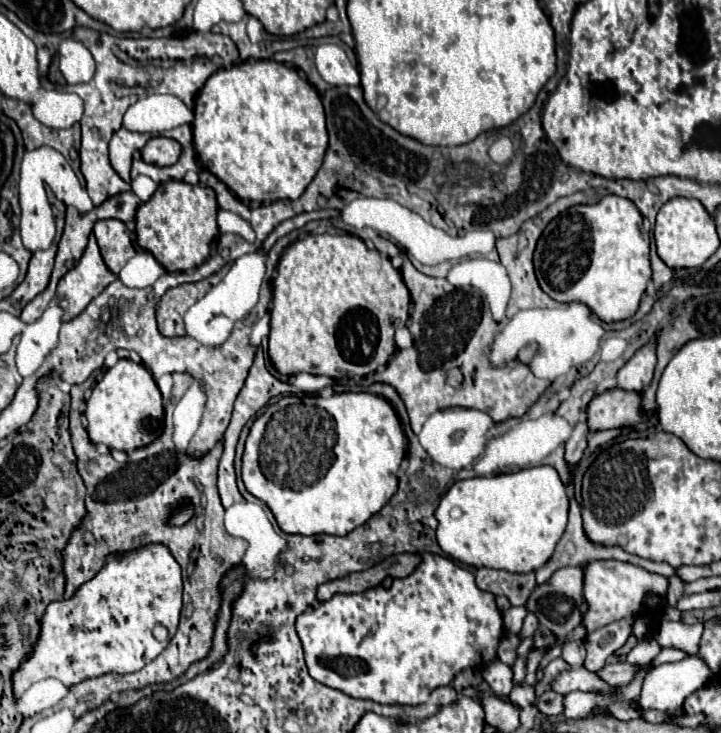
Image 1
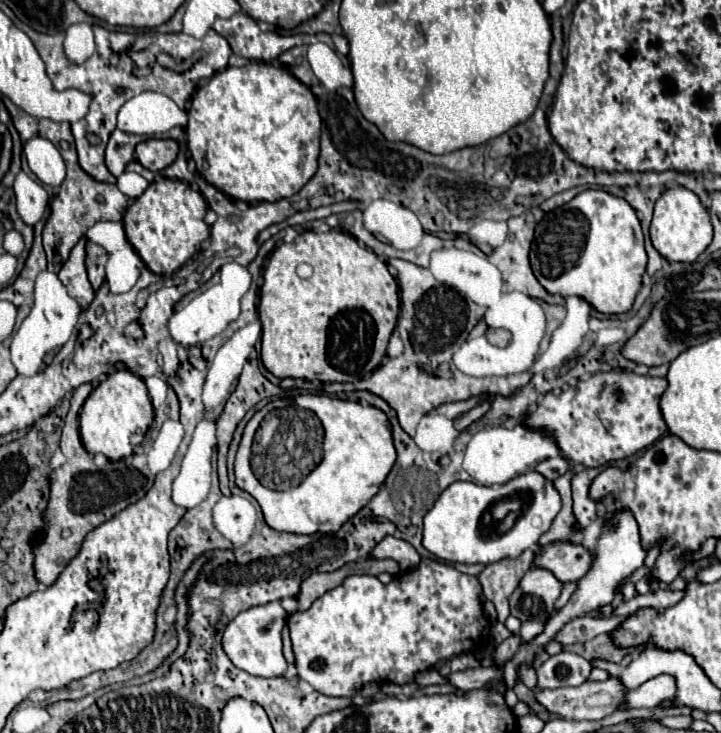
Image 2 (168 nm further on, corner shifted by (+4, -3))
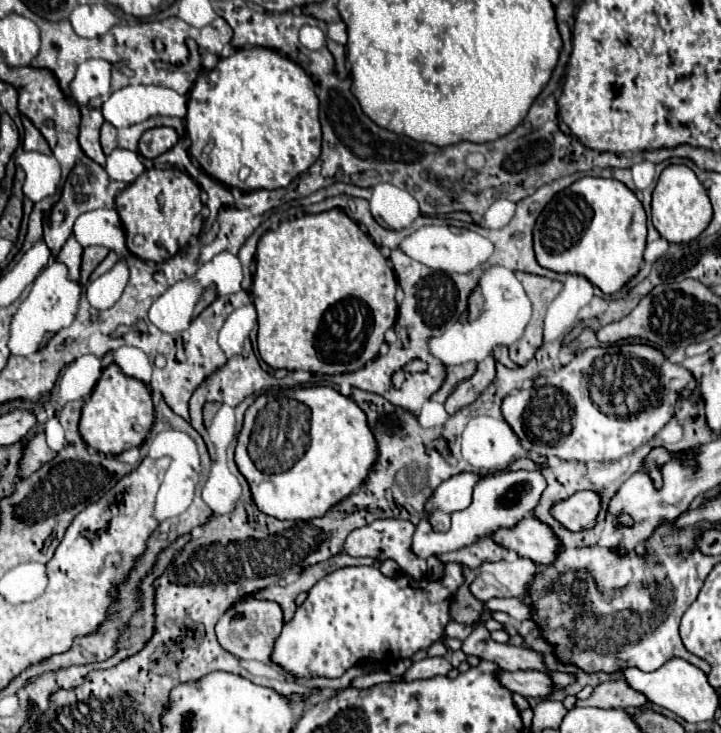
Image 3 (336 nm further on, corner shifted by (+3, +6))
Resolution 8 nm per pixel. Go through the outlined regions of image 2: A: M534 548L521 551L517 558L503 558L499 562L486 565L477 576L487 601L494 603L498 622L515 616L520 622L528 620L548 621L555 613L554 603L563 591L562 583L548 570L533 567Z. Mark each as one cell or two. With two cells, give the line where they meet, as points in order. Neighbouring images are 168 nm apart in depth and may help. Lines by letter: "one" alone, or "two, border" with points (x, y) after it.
A: two, border (532, 567), (523, 574), (507, 597), (509, 613), (511, 615)

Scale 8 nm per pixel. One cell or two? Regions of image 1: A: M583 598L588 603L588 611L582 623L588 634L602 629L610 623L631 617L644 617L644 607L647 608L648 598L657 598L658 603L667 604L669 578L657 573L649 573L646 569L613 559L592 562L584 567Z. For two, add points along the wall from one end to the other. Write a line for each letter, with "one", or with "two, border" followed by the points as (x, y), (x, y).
A: one

